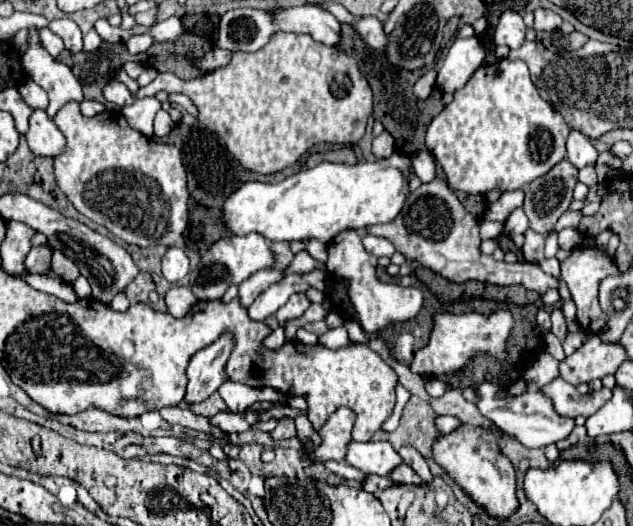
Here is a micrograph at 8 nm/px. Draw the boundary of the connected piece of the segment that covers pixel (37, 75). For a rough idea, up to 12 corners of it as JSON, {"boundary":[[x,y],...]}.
{"boundary":[[28,30],[24,68],[48,92],[54,118],[64,102],[84,100],[82,86],[66,64]]}

